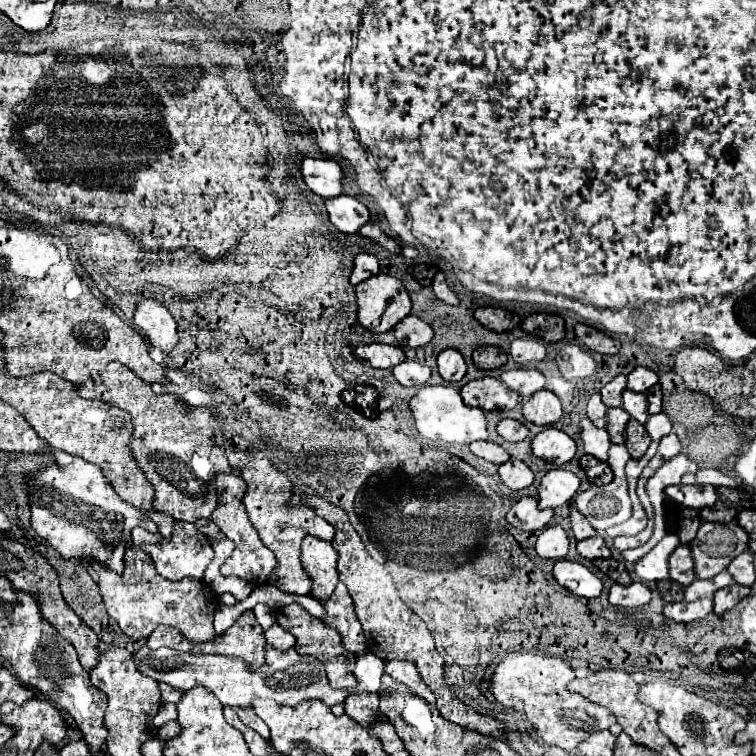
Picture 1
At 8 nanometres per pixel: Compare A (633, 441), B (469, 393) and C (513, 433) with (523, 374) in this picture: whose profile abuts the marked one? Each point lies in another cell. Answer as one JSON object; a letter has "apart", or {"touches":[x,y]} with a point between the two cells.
{"A":"apart","B":{"touches":[510,389]},"C":"apart"}

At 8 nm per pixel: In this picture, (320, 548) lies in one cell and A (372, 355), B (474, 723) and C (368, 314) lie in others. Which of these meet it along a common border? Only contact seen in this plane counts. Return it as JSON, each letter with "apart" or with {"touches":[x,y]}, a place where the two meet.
{"A":"apart","B":{"touches":[338,559]},"C":"apart"}

